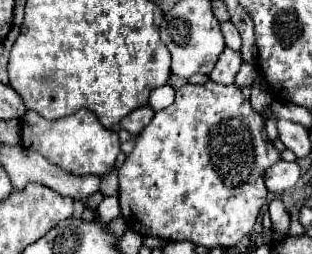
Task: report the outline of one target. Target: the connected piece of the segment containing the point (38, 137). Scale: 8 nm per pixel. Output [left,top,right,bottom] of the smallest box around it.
[21,110,121,176]

